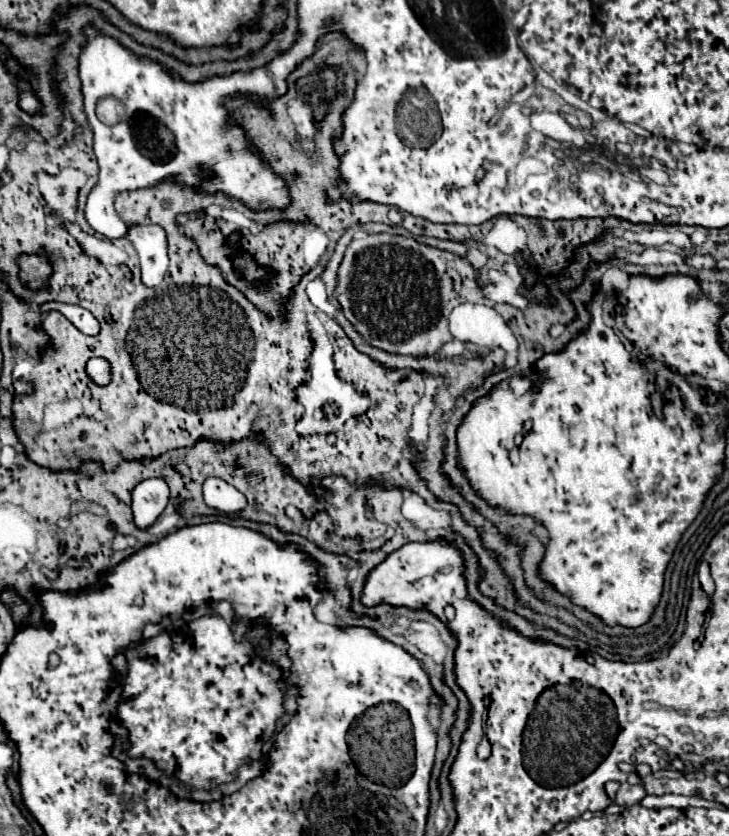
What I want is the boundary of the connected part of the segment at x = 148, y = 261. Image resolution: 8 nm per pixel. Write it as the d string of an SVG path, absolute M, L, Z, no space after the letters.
M133 225L127 234L141 261L143 285L157 287L163 281L169 265L165 231L159 225Z

